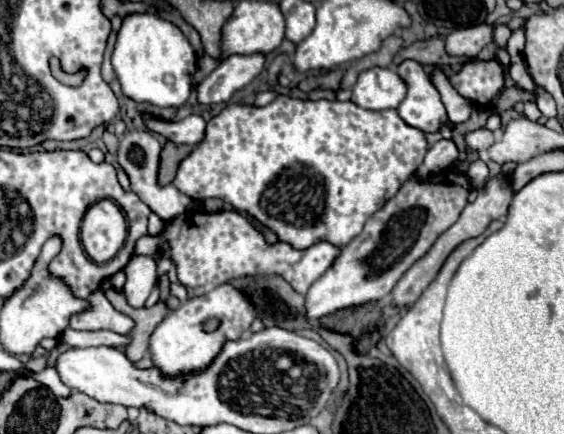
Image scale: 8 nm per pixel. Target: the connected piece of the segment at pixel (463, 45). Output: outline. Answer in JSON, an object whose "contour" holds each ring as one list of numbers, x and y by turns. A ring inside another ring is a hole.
{"contour":[[480,23,474,27,458,29,446,37,446,51,448,55,464,55,464,57,476,57,484,45,490,41,496,41,500,47,506,45,510,39,512,29,508,25,490,25]]}

